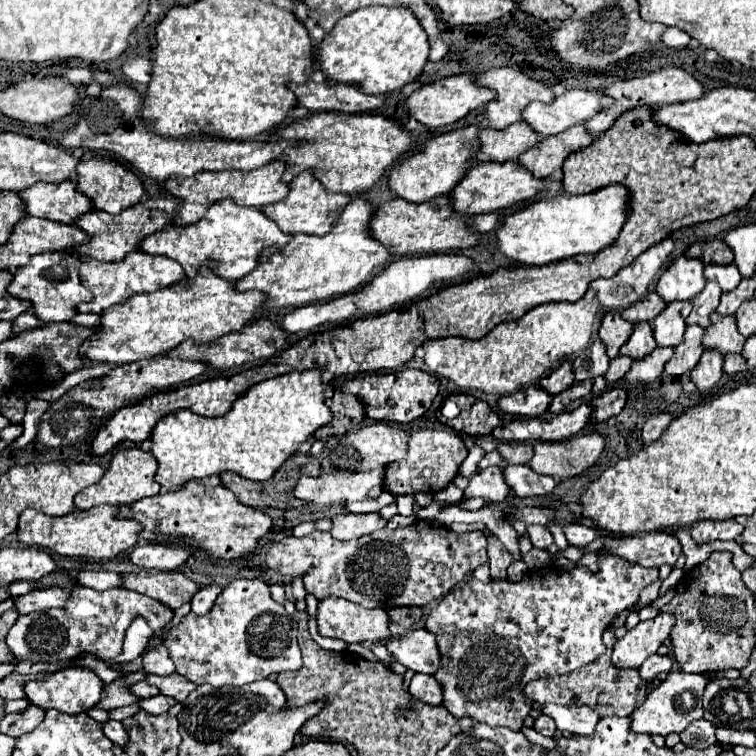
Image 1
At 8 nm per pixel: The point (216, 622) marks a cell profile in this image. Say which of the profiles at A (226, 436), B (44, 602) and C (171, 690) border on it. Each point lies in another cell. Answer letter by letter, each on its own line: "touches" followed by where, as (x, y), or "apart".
A: apart
B: apart
C: touches (186, 678)

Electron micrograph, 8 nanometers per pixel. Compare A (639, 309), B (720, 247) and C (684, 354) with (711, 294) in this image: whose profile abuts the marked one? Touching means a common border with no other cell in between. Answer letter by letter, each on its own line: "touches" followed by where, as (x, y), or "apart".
A: apart
B: apart
C: touches (695, 324)

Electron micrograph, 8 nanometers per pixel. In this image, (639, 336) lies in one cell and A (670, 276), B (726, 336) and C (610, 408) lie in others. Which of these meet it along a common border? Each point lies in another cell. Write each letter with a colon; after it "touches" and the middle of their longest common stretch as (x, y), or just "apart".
A: apart
B: apart
C: apart

